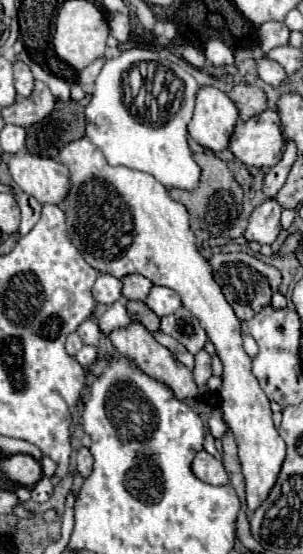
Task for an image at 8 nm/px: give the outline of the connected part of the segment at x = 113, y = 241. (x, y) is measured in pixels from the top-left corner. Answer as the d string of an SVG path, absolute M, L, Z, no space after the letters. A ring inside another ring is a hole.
M86 136L68 142L58 156L70 172L70 190L62 202L66 230L84 260L100 274L110 274L114 278L142 274L152 284L174 290L182 306L198 316L202 328L206 328L224 364L224 382L220 388L222 414L238 444L238 458L246 478L248 516L252 516L278 478L286 458L286 444L272 424L270 402L250 370L252 358L242 348L240 320L222 296L208 260L196 248L186 206L174 202L166 186L154 176L124 166L110 168L104 154L100 154Z

